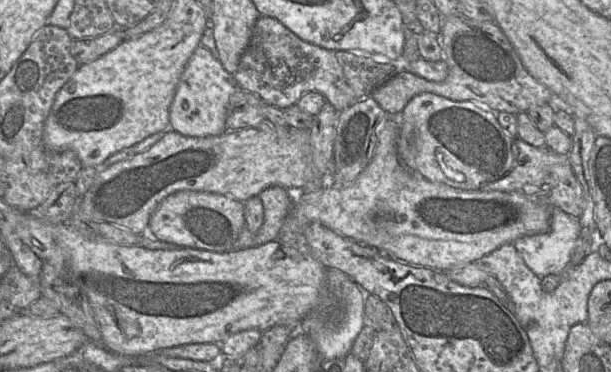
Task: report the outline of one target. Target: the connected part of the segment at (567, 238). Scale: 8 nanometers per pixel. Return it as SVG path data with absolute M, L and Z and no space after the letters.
M551 207L550 228L547 232L524 236L514 241L513 245L523 258L526 266L540 278L549 274L561 275L571 260L581 227L578 217Z

